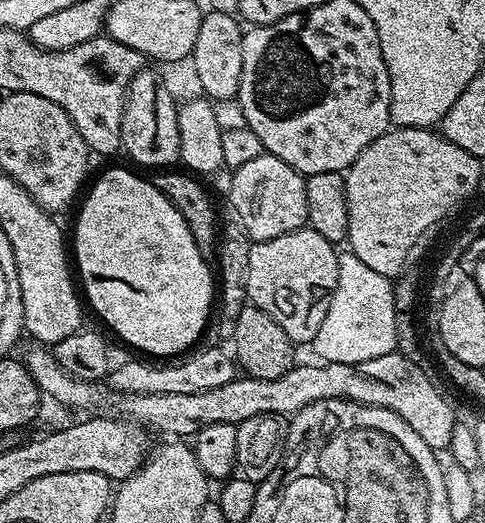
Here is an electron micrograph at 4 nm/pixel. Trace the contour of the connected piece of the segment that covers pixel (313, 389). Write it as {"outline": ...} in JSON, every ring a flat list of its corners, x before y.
{"outline":[[33,343,31,347,22,356,22,363,47,399,49,396,68,408,77,408,84,412,80,414,115,414,153,433,165,432,168,435,165,437,168,438,192,438,198,429,207,424,230,422,237,425,246,422,246,418,254,418,254,414,278,414,287,417,319,400,353,400,359,404,373,404,379,408,394,410,394,414,410,422,411,428,435,452,447,451,451,447,453,430,458,423,449,402,438,392,427,375,429,373,399,350,382,354,382,358,370,358,370,362,357,364,297,363,278,378,254,378,240,374,236,379,226,382,226,386,217,386,216,389,206,390,202,394,121,396,103,383,71,376,45,345]]}

